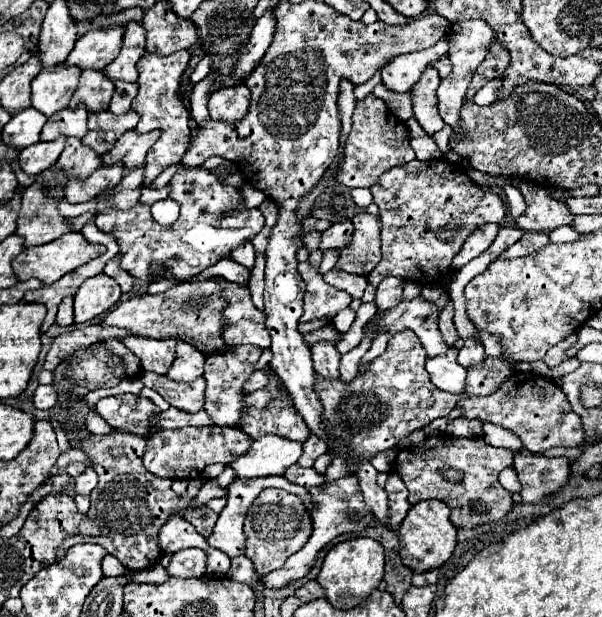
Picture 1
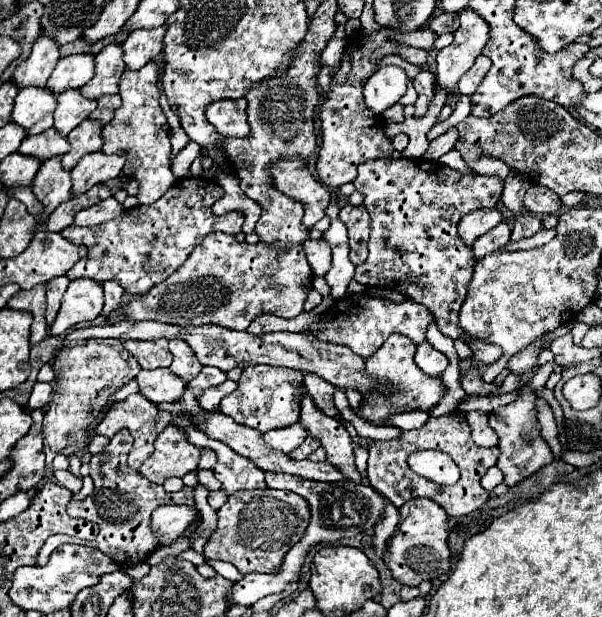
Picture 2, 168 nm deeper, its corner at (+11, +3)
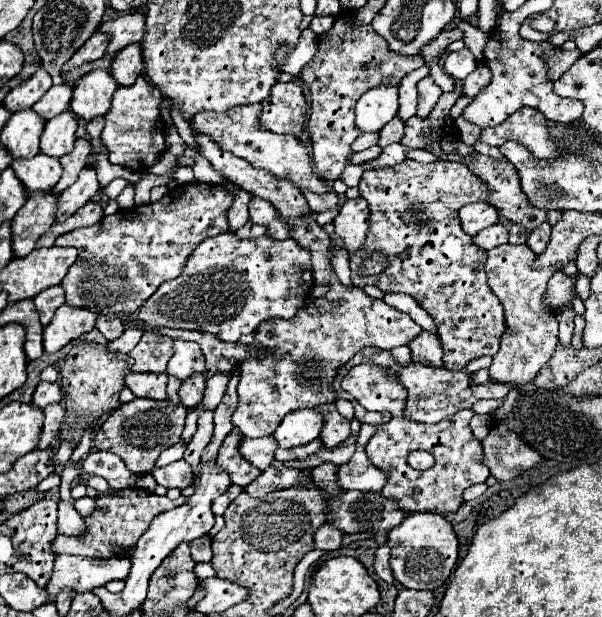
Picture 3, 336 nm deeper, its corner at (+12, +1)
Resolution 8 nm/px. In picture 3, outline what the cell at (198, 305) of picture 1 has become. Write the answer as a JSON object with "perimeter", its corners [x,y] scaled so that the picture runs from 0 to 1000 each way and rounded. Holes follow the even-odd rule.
{"perimeter":[[[379,376],[332,392],[326,405],[316,412],[302,444],[289,454],[269,457],[269,464],[229,502],[229,515],[252,532],[279,528],[279,532],[332,535],[359,541],[372,554],[392,554],[399,545],[422,538],[442,519],[488,515],[518,464],[522,464],[518,412],[515,405],[502,402],[492,389],[485,386],[452,389],[445,382],[432,382],[425,389],[415,386],[399,389],[392,386],[389,376]]]}

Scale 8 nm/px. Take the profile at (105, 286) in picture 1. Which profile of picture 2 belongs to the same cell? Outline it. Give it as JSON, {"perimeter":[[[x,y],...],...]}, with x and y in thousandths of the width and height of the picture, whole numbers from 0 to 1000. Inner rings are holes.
{"perimeter":[[[121,454],[101,486],[101,502],[81,532],[85,545],[101,545],[131,522],[158,519],[171,499],[171,467],[154,454]]]}

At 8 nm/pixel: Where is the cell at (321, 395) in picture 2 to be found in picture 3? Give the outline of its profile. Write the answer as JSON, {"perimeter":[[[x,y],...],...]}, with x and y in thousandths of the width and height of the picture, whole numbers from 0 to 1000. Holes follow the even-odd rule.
{"perimeter":[[[551,652],[525,658],[525,668],[535,671],[535,677],[538,677],[535,681],[535,703],[532,703],[538,726],[555,726],[581,707],[578,681],[565,674],[565,668],[558,665],[558,658]]]}

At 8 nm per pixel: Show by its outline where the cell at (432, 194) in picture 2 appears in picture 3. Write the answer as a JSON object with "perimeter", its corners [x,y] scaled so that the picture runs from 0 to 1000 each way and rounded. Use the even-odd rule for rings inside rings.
{"perimeter":[[[671,259],[658,269],[605,276],[601,292],[595,298],[598,318],[608,321],[615,334],[615,373],[605,402],[598,402],[588,415],[581,415],[581,438],[588,464],[605,467],[608,460],[628,464],[635,473],[668,473],[691,483],[691,489],[721,515],[731,541],[731,554],[738,564],[738,596],[744,600],[767,600],[784,580],[794,577],[821,577],[831,561],[831,548],[841,538],[841,519],[834,493],[827,489],[824,476],[817,476],[807,441],[804,441],[804,418],[807,408],[784,392],[784,386],[764,370],[761,340],[781,327],[811,324],[817,308],[781,282],[777,269],[767,263],[721,263],[701,266],[691,259]],[[635,408],[645,421],[645,434],[631,444],[605,447],[601,425],[621,412]]]}

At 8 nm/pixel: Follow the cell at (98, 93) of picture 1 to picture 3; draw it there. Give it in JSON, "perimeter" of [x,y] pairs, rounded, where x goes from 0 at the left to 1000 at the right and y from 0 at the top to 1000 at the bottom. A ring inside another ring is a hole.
{"perimeter":[[[106,178],[103,185],[90,188],[86,194],[76,198],[73,220],[66,224],[66,246],[86,250],[93,256],[113,250],[120,243],[120,233],[126,227],[126,207],[130,207],[130,191],[123,182]]]}

